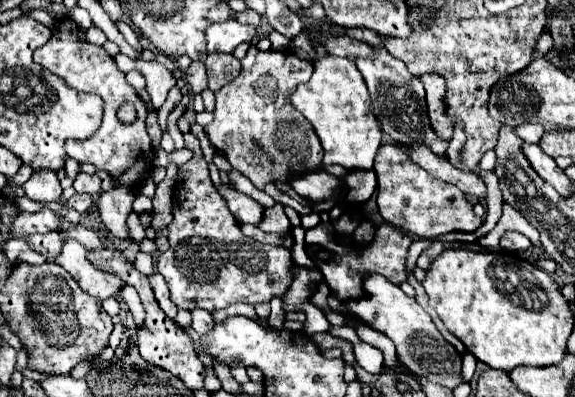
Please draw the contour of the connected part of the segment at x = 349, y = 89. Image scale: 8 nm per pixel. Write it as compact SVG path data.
M324 55L314 61L312 79L292 93L292 105L310 121L324 147L324 165L342 165L344 169L372 169L380 147L382 129L372 113L370 95L362 75L348 57Z

